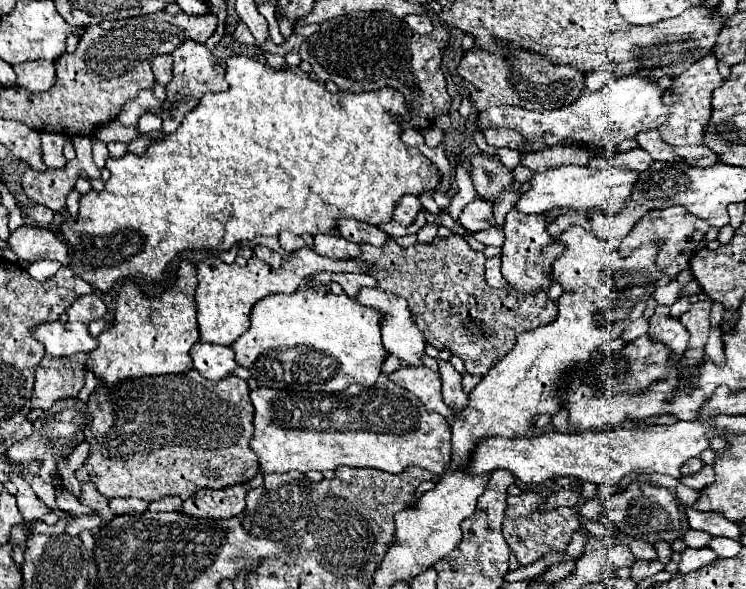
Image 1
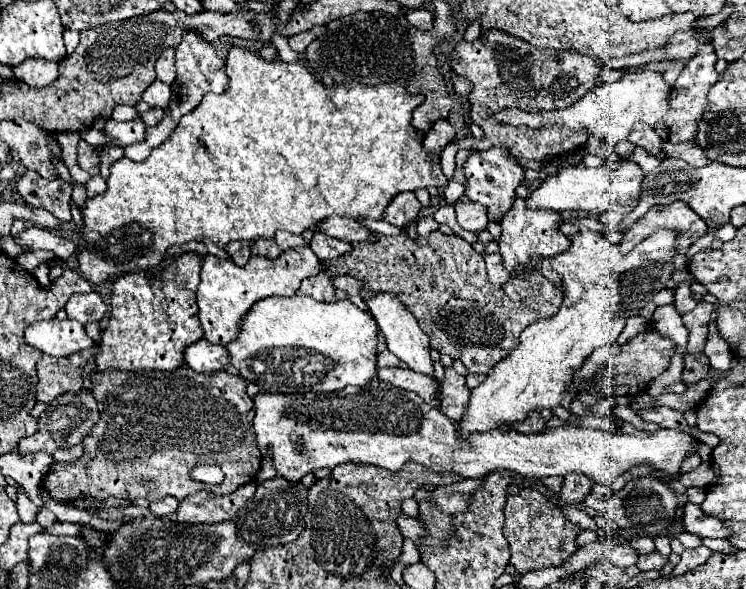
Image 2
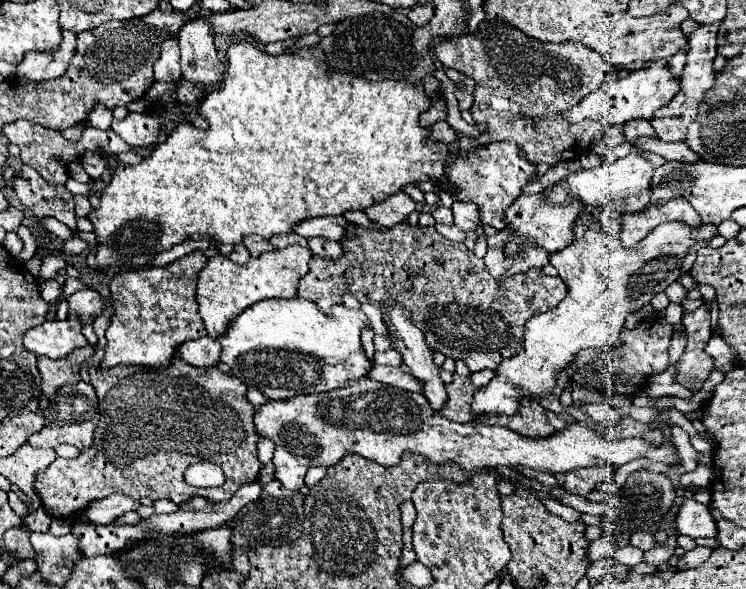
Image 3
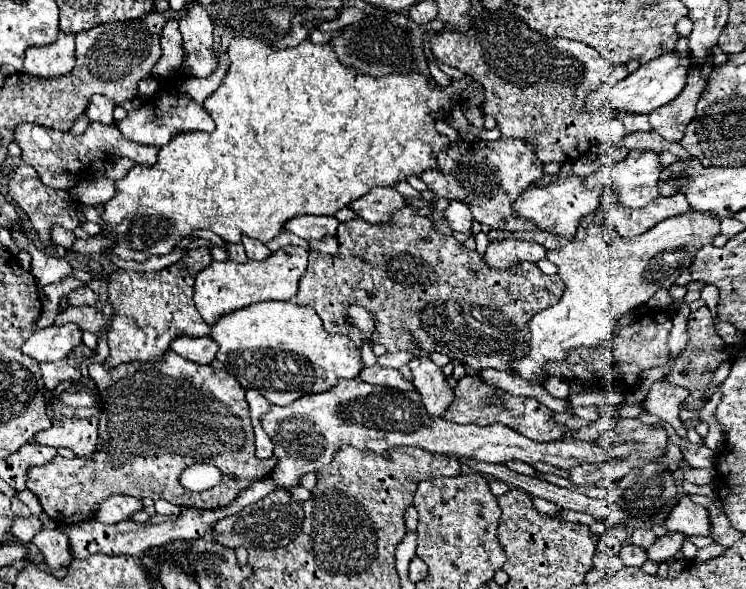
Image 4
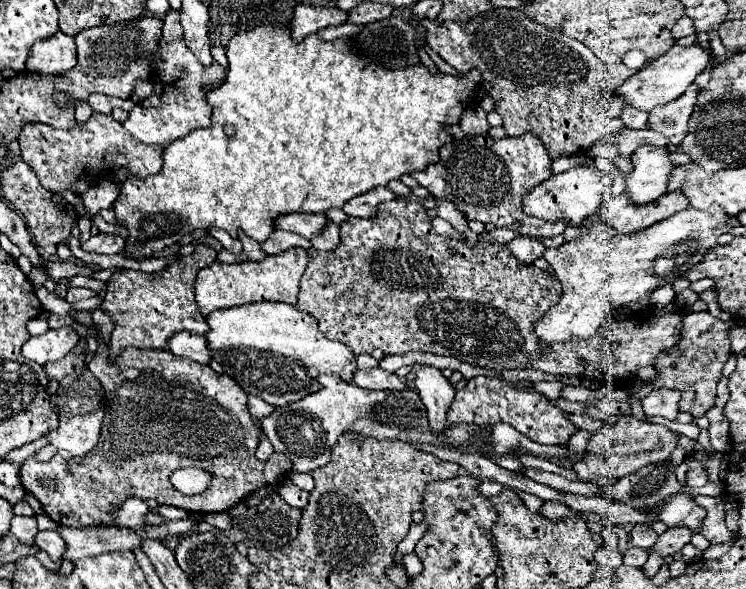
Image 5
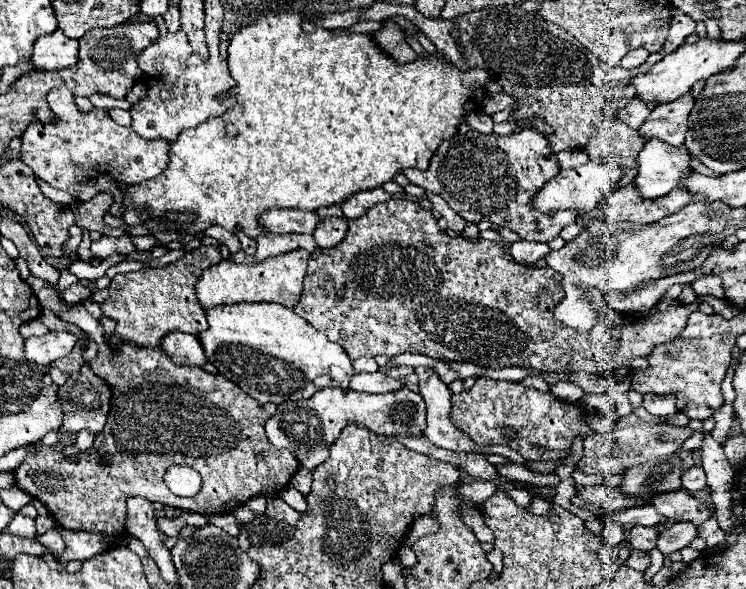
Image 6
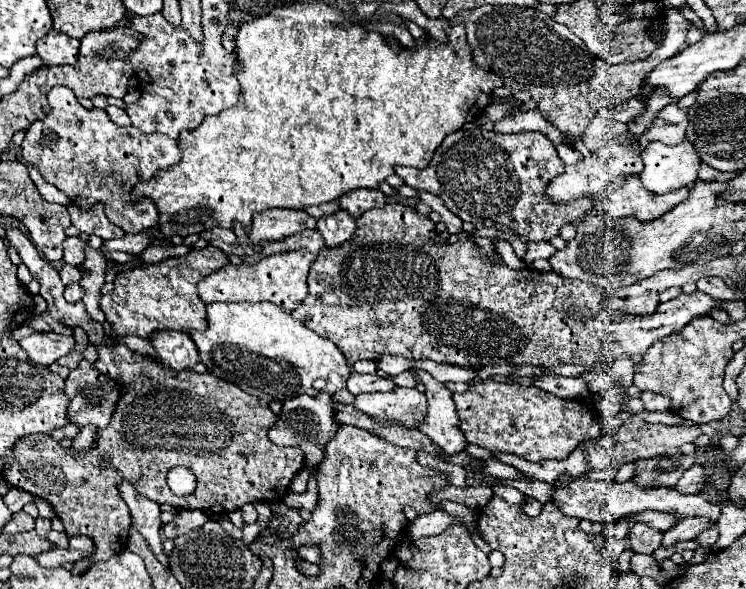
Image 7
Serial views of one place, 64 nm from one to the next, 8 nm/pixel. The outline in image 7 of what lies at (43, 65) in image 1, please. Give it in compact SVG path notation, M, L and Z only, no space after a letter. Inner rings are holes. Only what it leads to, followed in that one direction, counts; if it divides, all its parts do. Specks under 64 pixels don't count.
M50 30L42 40L38 40L36 50L44 66L64 66L64 64L76 64L80 40L70 38L62 32Z

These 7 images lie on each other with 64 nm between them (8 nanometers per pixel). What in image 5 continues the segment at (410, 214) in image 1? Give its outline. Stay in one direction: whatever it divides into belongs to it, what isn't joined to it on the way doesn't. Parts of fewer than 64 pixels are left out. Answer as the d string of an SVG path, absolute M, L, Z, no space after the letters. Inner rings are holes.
M372 188L364 196L356 196L344 204L344 212L348 216L358 216L358 218L374 218L378 214L378 204L396 200L396 194L390 188Z

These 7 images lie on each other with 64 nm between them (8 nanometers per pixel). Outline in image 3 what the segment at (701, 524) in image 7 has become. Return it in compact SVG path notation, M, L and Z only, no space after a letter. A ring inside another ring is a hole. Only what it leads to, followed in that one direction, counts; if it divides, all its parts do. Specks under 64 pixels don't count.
M670 536L664 546L654 546L652 550L644 552L644 562L658 568L660 564L668 562L674 556L674 548L676 548L676 536Z

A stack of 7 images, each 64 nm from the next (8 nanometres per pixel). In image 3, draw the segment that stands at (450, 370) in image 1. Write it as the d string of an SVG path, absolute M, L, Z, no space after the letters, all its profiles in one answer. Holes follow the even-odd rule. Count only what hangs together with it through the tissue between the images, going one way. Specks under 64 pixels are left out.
M454 372L452 382L446 384L446 392L448 392L448 400L440 410L440 414L454 422L470 422L472 420L470 404L472 404L472 394L476 392L470 376L464 378Z

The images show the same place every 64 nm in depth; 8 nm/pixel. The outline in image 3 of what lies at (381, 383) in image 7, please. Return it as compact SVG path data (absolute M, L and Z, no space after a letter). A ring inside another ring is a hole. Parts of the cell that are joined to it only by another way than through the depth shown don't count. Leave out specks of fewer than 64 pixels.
M374 366L372 372L368 374L368 378L396 386L396 388L402 388L402 390L408 390L408 392L422 392L422 382L408 372L402 372L400 368Z

